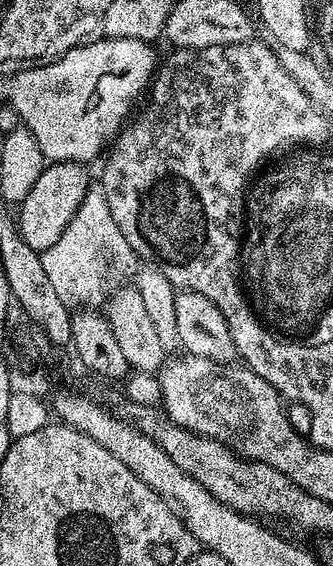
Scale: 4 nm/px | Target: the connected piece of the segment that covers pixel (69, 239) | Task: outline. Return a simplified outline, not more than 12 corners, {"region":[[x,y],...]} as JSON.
{"region":[[90,189],[42,258],[64,302],[105,302],[108,259],[129,254]]}

